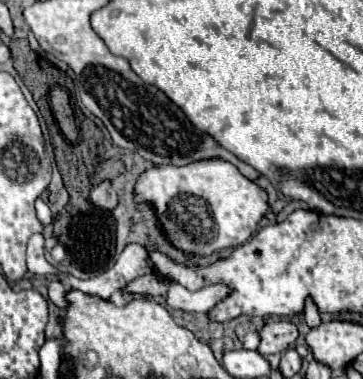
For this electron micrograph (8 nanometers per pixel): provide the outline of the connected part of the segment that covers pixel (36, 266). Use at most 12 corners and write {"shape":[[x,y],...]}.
{"shape":[[40,233],[30,237],[26,261],[34,275],[58,275],[66,283],[68,275],[44,257],[44,237]]}

